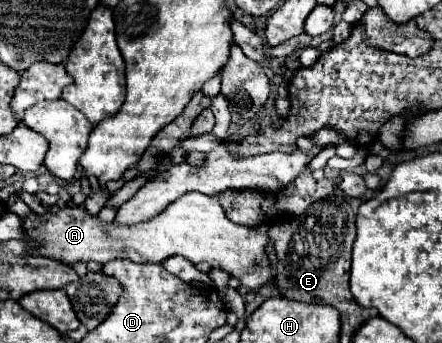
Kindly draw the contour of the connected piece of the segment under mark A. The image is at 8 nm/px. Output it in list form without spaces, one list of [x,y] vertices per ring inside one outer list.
[[[187,192],[179,196],[161,214],[139,224],[103,222],[99,220],[99,216],[89,214],[81,206],[65,206],[59,212],[25,216],[23,230],[23,240],[27,240],[27,254],[53,258],[65,264],[91,260],[107,264],[115,258],[147,264],[163,262],[171,256],[183,256],[193,264],[207,262],[213,268],[227,270],[231,276],[241,280],[241,286],[245,290],[257,290],[273,280],[269,258],[265,254],[269,242],[269,226],[247,228],[233,224],[225,216],[225,210],[217,202],[217,198],[201,192]]]

